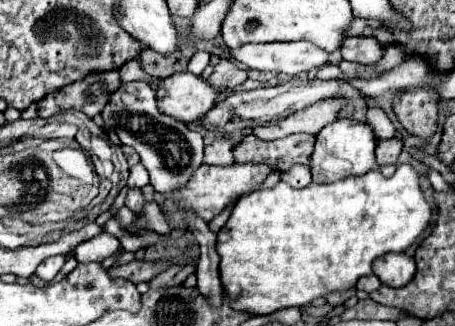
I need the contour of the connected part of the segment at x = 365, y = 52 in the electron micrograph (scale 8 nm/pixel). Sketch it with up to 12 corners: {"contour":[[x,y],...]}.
{"contour":[[349,36],[343,60],[377,62],[383,44],[375,36]]}

